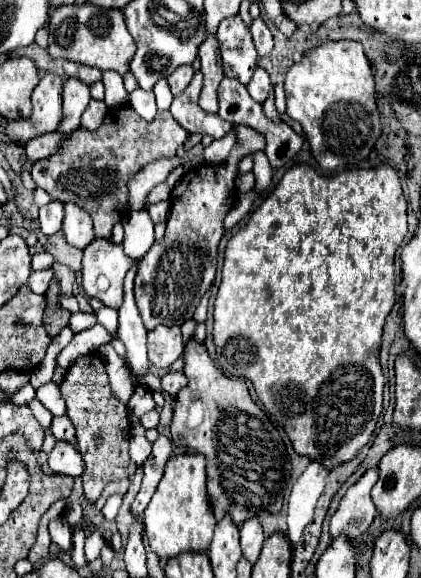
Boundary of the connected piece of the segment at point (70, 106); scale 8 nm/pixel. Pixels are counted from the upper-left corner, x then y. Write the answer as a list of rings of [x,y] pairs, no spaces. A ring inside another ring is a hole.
[[[68,79],[64,83],[64,93],[62,93],[62,105],[64,105],[64,115],[54,133],[58,135],[68,135],[80,127],[80,117],[84,109],[88,107],[90,101],[90,87],[86,83],[80,83],[80,79]]]

